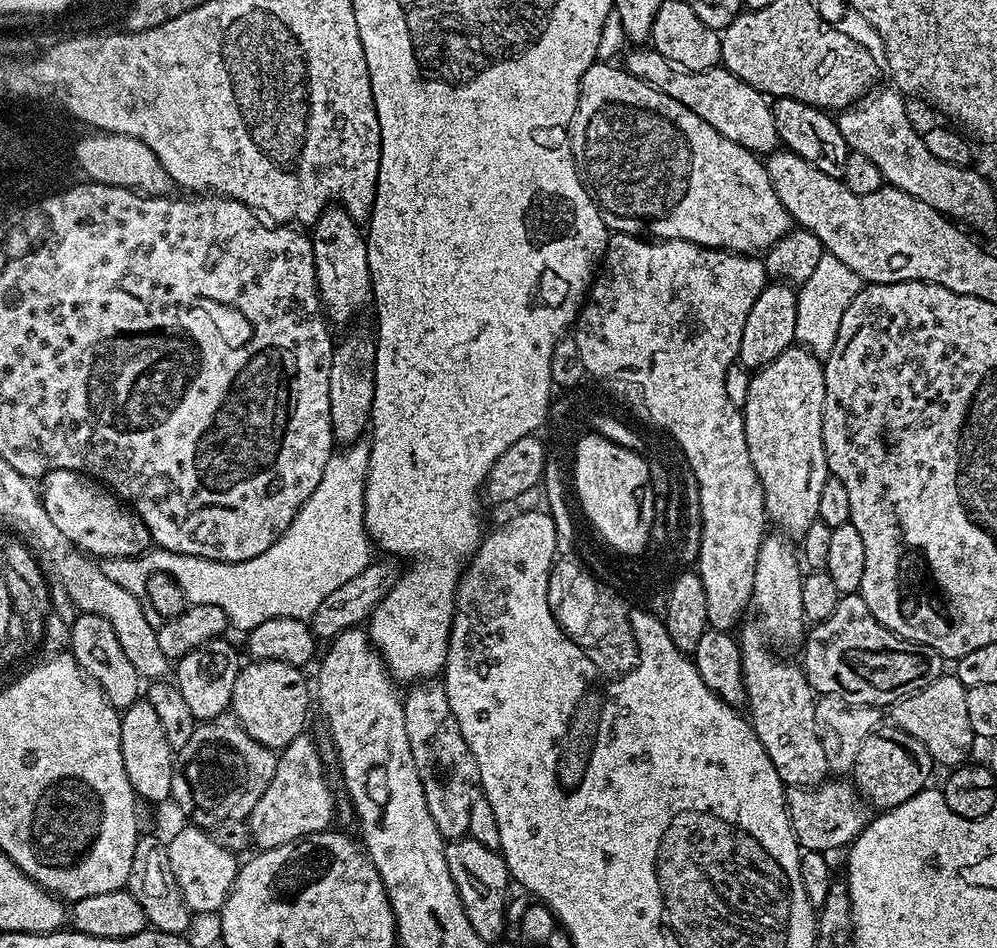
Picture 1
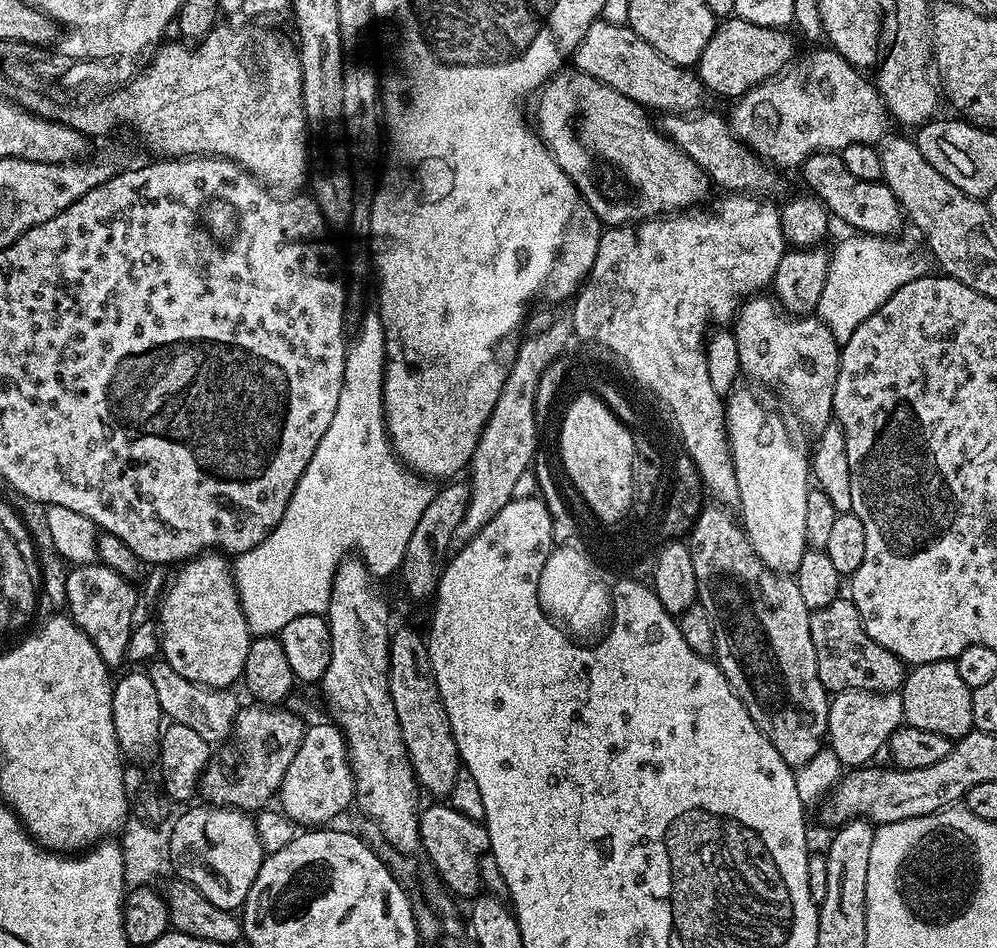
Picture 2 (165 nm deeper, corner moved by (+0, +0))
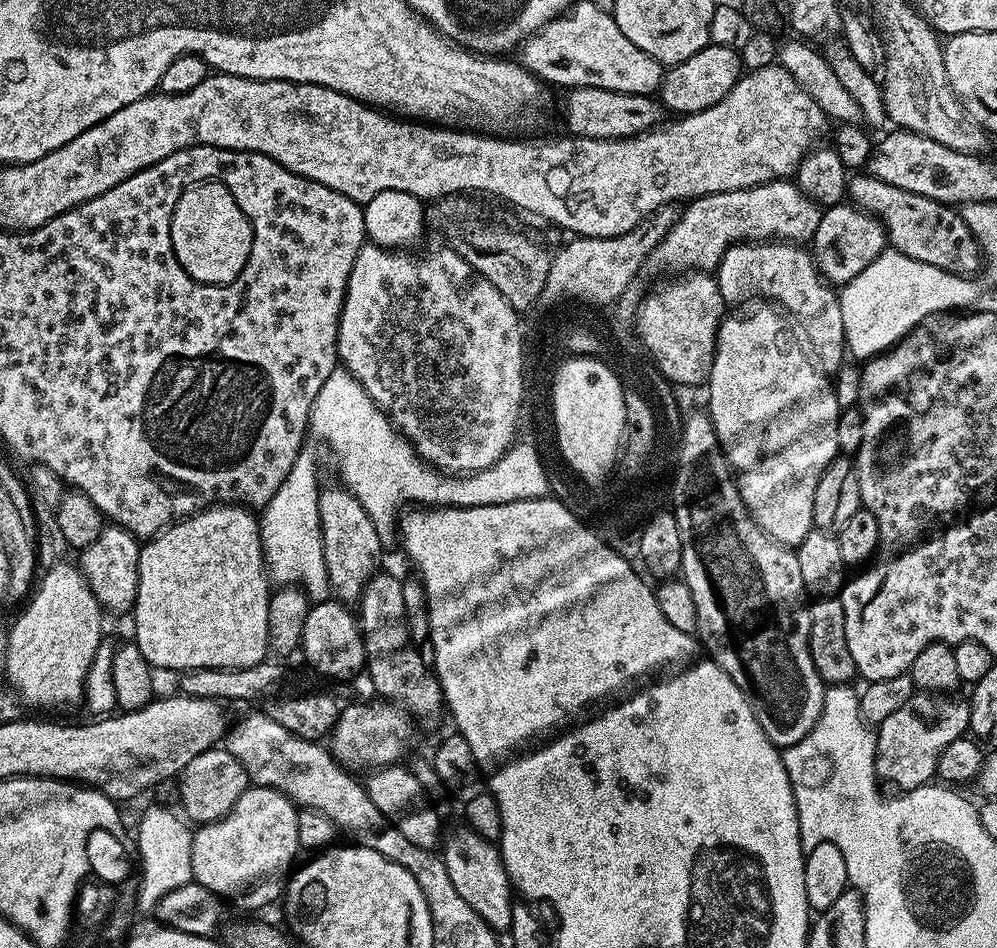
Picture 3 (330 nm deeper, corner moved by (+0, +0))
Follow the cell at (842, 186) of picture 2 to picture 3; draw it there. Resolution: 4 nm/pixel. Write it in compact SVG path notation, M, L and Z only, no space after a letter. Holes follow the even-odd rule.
M869 174L853 175L849 179L846 196L857 208L869 212L883 224L884 231L888 234L888 244L895 251L918 262L926 262L930 266L953 272L956 276L971 277L976 274L972 272L979 268L981 271L980 243L955 207L934 198L923 197L922 194L911 193L910 190L899 189L898 186Z

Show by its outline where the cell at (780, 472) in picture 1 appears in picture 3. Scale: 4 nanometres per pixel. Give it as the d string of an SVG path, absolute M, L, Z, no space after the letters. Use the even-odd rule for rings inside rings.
M775 238L767 242L731 244L726 250L726 254L722 254L720 265L714 270L714 275L725 305L739 305L745 298L767 298L779 305L781 309L787 310L789 313L792 311L800 319L805 334L812 339L812 344L816 347L814 359L825 373L835 374L845 364L846 345L844 343L840 297L837 289L829 284L822 273L816 269L816 259L813 258L807 247L796 242L781 242Z

